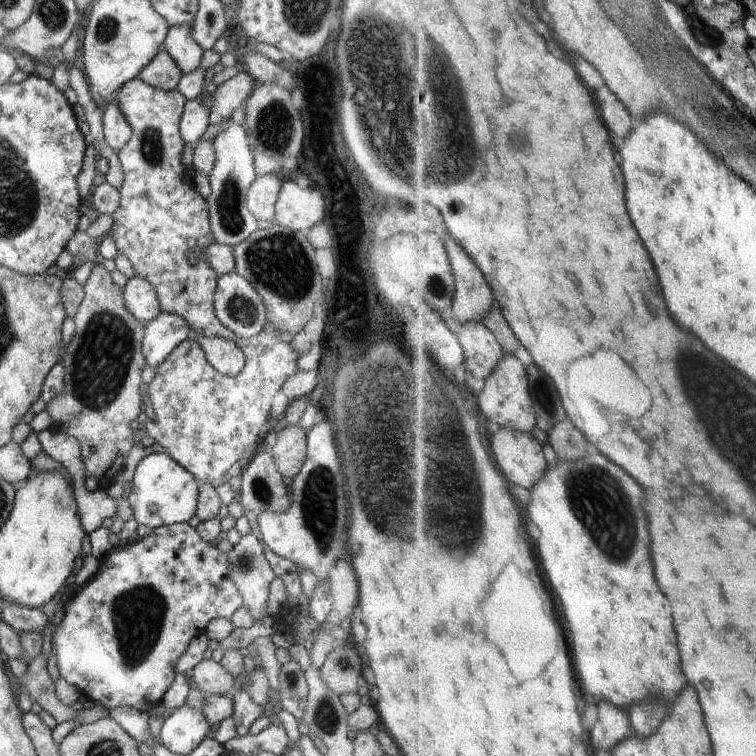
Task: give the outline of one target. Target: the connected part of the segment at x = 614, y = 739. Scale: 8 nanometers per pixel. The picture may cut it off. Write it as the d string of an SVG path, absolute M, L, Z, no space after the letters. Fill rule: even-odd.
M606 700L600 702L598 724L592 732L596 750L614 750L620 742L624 742L630 736L630 730L632 722L628 712Z

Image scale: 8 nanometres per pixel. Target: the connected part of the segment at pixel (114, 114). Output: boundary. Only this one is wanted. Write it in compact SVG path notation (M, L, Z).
M115 100L110 101L102 110L102 124L105 144L118 154L131 139L133 130Z

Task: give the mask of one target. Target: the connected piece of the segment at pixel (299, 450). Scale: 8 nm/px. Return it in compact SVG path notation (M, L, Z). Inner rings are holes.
M277 425L276 443L272 448L272 458L278 472L285 479L294 478L302 470L307 449L307 430L298 426Z

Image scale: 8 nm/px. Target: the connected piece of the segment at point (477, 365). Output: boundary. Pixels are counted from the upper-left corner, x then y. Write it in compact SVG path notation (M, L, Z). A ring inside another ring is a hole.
M474 321L464 325L459 341L462 342L466 352L466 362L460 369L473 372L478 380L487 381L505 359L504 347L484 322ZM467 344L476 346L478 352L473 351L474 348L467 348Z

